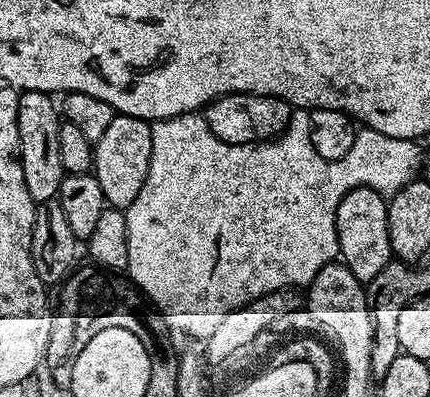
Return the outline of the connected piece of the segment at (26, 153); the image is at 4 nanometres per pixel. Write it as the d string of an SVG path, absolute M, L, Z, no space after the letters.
M26 90L20 96L20 111L18 112L18 136L20 137L20 163L26 180L26 188L30 196L38 204L51 202L60 193L60 181L66 173L60 155L58 136L62 125L58 106L52 103L49 95L41 90Z

